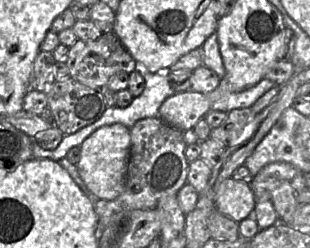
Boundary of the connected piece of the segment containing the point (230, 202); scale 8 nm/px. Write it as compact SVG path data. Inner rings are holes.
M230 177L224 180L216 193L215 208L237 223L249 217L256 199L249 184Z

